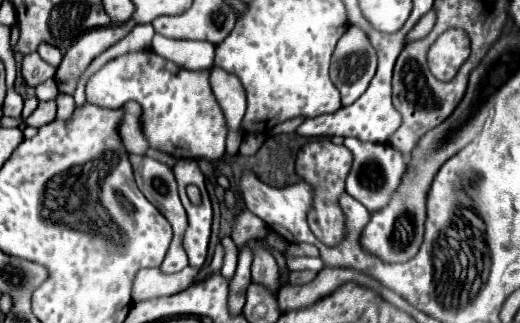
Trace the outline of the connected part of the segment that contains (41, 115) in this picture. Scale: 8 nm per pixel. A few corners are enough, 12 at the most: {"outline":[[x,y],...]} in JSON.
{"outline":[[56,100],[38,104],[26,124],[40,128],[56,118]]}

